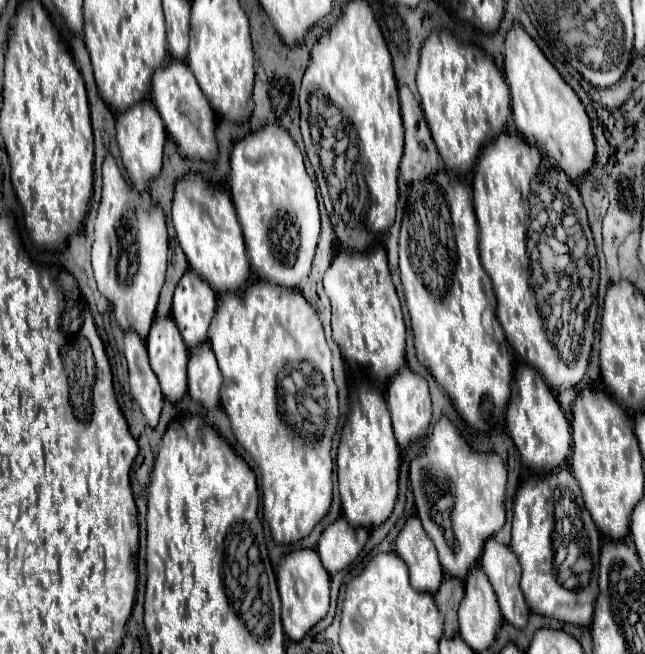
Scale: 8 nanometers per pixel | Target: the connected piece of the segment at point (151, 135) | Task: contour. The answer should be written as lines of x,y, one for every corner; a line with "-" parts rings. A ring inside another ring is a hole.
144,100
142,104
136,104
134,108
128,108
126,112
118,114
116,132
118,132
116,140
118,140
122,164
132,182
132,188
136,192
144,192
148,188
148,182
156,178
162,168
162,150
166,142
166,128
162,124
162,118
158,116
154,104
150,100

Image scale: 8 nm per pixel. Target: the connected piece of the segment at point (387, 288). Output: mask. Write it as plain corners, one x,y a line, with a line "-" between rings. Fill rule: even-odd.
378,246
360,254
338,252
324,274
324,290
332,304
332,338
340,346
344,360
354,368
364,368
380,386
390,382
406,362
406,326
384,248

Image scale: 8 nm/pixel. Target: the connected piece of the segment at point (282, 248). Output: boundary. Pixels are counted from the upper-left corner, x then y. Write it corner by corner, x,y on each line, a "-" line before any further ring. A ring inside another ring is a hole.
266,126
262,134
250,134
236,142
232,156
230,156
230,194
238,214
238,222
244,232
246,254
250,260
252,270
278,286
298,288
298,284
310,274
312,258
316,252
318,236
320,236
320,214
318,214
318,200
316,188
310,180
304,158
296,142
290,134
280,126

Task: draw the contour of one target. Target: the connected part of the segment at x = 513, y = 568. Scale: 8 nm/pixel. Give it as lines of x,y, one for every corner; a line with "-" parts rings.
494,538
486,542
486,548
480,558
480,568
486,572
494,594
500,604
500,612
506,622
522,630
528,622
530,610
518,586
520,582
520,564
512,550
504,544
498,544

